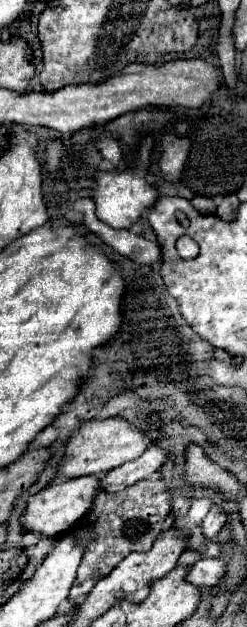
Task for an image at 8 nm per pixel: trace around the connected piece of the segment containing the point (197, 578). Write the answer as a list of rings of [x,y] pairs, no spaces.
[[[199,559],[189,567],[187,581],[197,587],[215,587],[223,581],[227,573],[227,565],[223,559]]]

